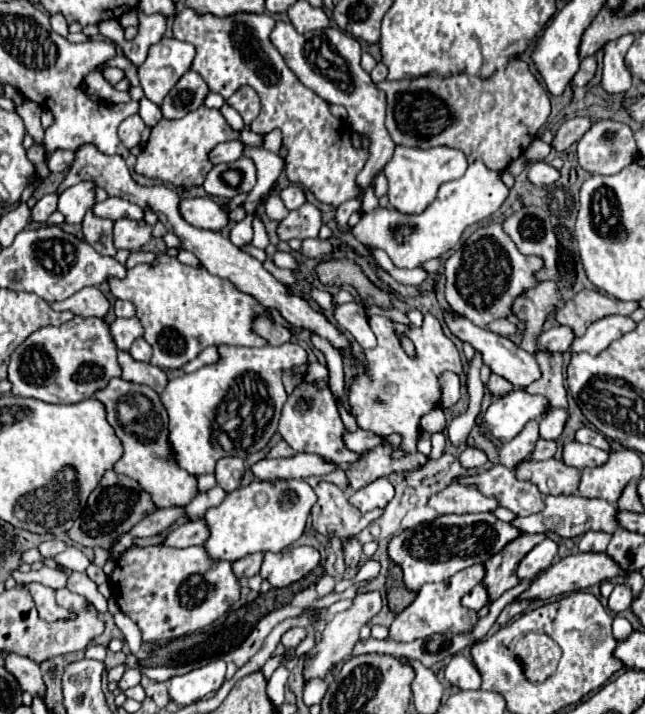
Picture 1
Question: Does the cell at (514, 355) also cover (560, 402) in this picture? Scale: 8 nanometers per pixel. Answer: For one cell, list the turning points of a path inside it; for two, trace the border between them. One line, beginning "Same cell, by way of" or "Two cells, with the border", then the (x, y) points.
Two cells, with the border (526, 389), (530, 384), (533, 384), (541, 376), (541, 370), (538, 361), (535, 357), (536, 354)

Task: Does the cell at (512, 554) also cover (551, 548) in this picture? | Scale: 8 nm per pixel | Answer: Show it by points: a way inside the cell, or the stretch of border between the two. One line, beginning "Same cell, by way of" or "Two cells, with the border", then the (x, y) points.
Two cells, with the border (519, 581), (517, 569), (520, 560), (536, 544), (539, 544), (547, 537)

